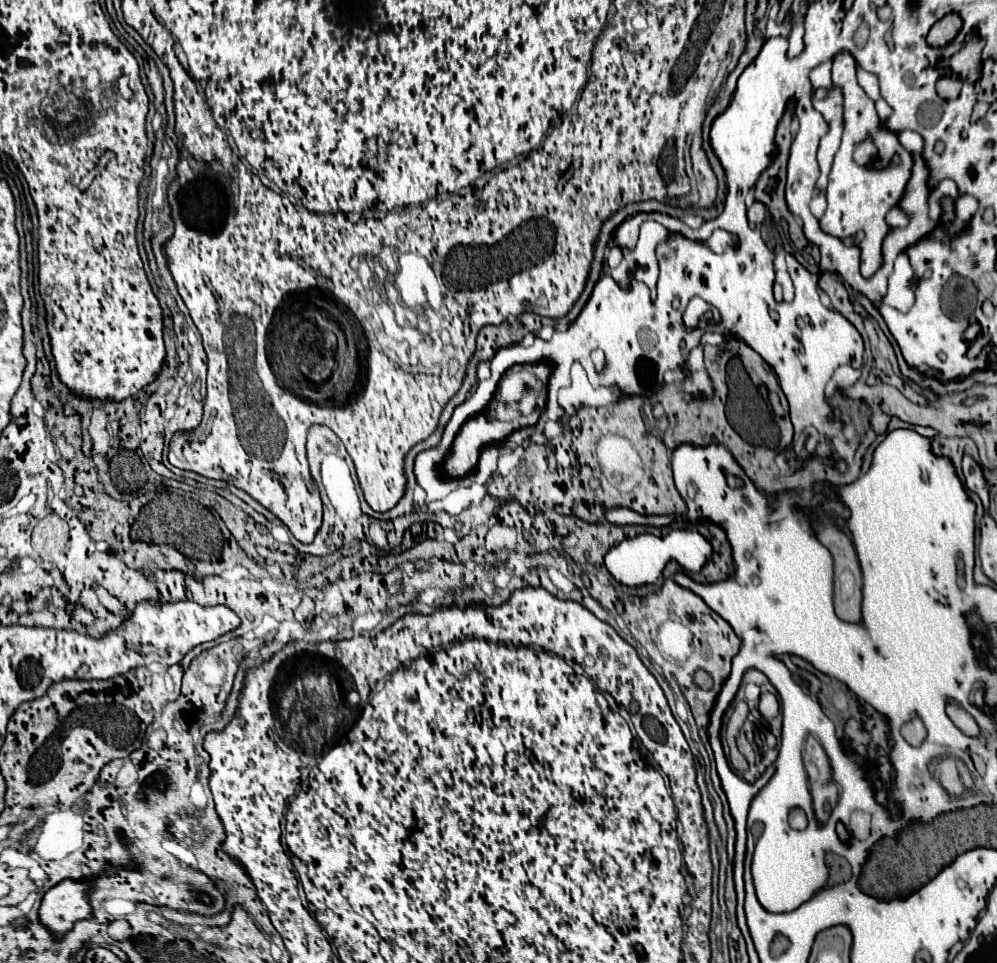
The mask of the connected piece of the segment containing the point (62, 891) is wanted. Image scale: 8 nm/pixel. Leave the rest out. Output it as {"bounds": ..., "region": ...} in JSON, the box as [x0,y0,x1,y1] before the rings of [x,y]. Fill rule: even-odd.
{"bounds":[40,879,92,939],"region":[[[64,879],[48,889],[40,903],[40,923],[54,939],[62,939],[72,931],[76,921],[92,919],[90,905],[92,879]]]}

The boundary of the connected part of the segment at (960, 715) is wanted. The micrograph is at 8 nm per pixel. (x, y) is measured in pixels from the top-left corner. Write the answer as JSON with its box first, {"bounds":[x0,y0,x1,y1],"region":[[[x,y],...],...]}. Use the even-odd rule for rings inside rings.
{"bounds":[948,703,978,735],"region":[[[956,703],[948,705],[948,715],[950,715],[950,719],[956,723],[956,727],[960,727],[966,735],[978,735],[978,725],[976,725],[976,721],[974,721],[962,707],[956,707]]]}

